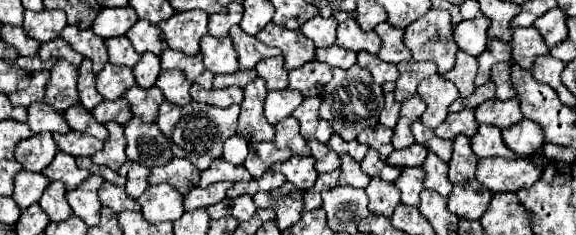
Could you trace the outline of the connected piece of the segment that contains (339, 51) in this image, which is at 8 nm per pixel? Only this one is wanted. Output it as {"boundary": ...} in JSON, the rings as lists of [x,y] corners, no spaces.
{"boundary":[[[329,46],[329,48],[319,48],[317,52],[317,60],[329,64],[329,66],[339,66],[339,68],[351,68],[355,64],[355,52],[353,50],[345,50],[339,46]]]}

